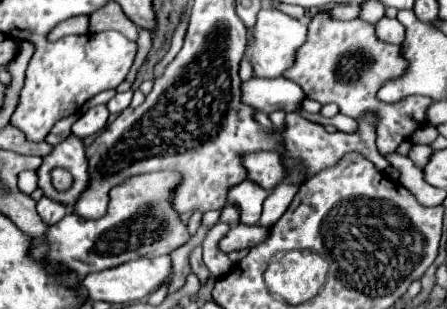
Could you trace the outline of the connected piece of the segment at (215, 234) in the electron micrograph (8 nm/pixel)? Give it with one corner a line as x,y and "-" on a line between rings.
216,223
214,227
210,227
204,243
202,243
202,249
204,249
204,263
206,267
210,269
212,277
214,279
220,279
224,277
230,269
232,269
232,261
228,259
228,255
224,251
220,251
218,243
220,239
230,231
230,227
226,223

